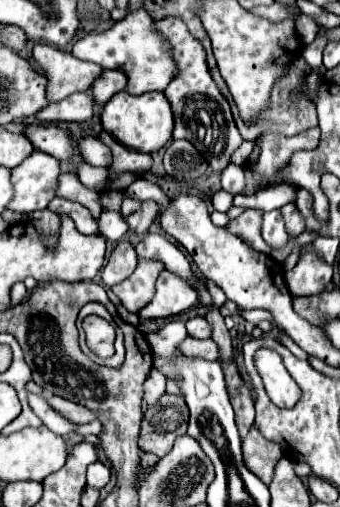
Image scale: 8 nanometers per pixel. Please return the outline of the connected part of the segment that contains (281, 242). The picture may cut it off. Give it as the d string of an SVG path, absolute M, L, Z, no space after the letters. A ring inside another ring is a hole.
M274 209L270 213L264 213L262 221L262 237L272 249L282 249L288 243L288 233L284 227L284 219L280 215L280 209Z

